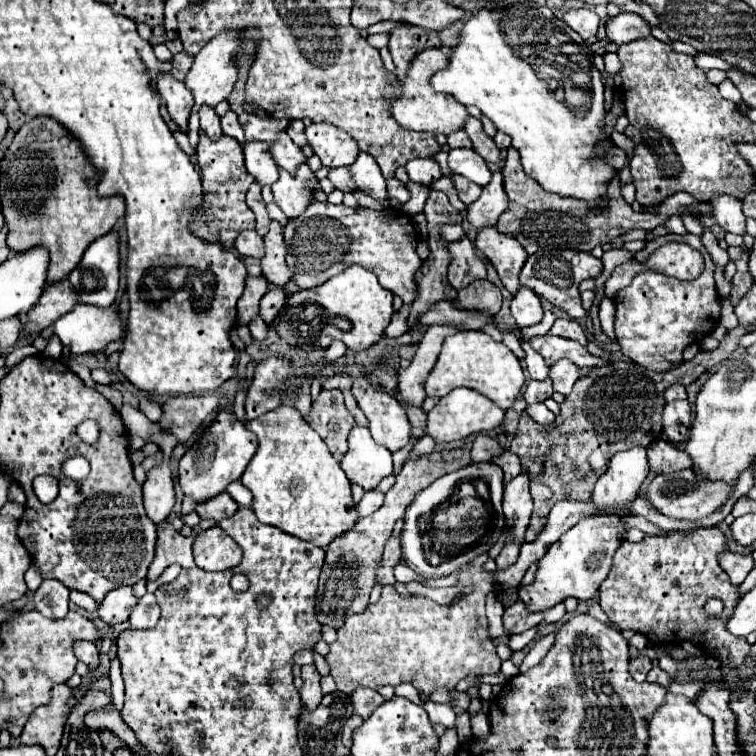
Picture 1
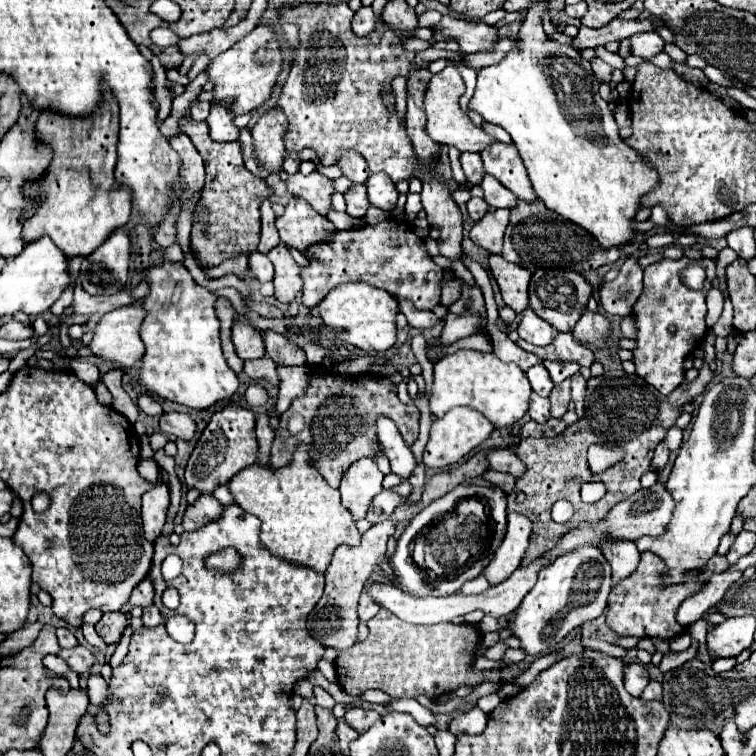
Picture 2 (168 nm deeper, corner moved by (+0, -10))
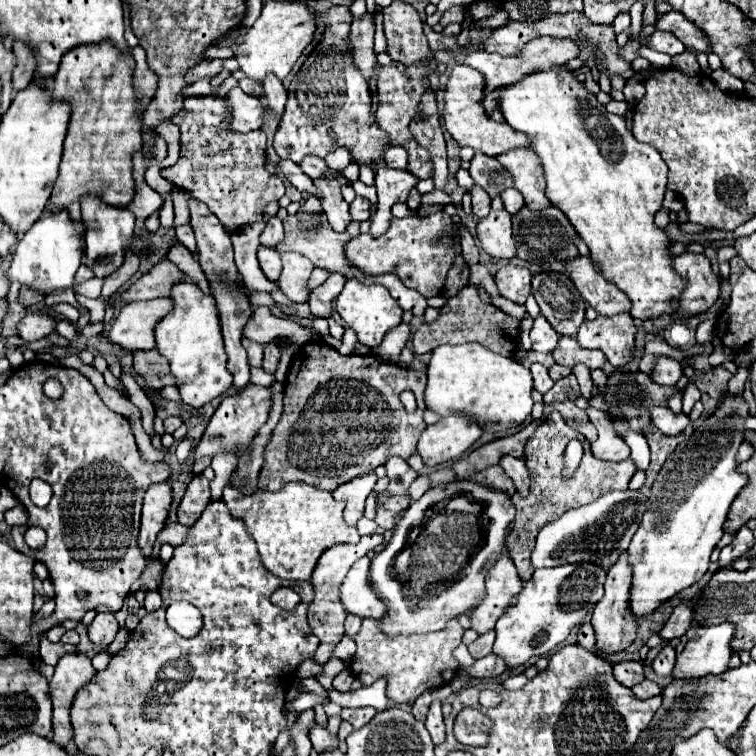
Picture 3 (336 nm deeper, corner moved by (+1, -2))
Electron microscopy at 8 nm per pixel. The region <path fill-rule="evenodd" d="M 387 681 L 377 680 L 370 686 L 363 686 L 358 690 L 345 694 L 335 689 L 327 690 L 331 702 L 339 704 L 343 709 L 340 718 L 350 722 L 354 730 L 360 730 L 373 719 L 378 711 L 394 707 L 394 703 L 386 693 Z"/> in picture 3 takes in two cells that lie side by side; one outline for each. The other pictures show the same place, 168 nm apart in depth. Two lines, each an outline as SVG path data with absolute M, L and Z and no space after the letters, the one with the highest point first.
M380 679L370 686L363 686L345 694L337 692L333 688L327 690L327 693L331 702L339 704L341 707L374 707L378 711L384 711L395 706L387 696L386 685L387 681Z
M342 707L340 718L350 722L354 730L360 730L373 719L378 710L374 707Z

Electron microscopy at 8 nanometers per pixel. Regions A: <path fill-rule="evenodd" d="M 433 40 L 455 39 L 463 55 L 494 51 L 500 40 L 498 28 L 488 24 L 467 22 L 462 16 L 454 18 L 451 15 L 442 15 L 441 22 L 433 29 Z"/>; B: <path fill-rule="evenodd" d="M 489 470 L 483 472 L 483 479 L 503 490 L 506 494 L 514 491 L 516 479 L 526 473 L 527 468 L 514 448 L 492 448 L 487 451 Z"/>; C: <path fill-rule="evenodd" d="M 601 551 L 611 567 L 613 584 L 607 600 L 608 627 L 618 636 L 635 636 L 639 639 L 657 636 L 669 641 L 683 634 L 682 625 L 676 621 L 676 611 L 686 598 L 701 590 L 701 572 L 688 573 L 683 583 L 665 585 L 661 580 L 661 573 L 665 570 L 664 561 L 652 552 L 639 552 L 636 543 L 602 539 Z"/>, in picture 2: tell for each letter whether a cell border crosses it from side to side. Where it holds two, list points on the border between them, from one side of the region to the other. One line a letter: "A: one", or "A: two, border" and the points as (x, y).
A: one
B: two, border (489, 469), (507, 472), (515, 479)
C: two, border (641, 553), (634, 571), (613, 587)

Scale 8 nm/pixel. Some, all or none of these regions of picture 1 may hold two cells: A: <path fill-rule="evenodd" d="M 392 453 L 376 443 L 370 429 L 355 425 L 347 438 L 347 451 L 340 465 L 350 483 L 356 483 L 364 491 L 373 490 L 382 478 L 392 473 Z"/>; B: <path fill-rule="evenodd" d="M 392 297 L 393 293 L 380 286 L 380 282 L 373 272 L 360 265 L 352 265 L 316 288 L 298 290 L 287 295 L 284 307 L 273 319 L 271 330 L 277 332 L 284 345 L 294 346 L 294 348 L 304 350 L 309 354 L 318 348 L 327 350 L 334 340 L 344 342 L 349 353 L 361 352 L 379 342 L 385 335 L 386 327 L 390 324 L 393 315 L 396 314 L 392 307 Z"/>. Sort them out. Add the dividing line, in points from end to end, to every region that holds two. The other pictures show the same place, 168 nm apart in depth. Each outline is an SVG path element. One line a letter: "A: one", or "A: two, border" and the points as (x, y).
A: one
B: one

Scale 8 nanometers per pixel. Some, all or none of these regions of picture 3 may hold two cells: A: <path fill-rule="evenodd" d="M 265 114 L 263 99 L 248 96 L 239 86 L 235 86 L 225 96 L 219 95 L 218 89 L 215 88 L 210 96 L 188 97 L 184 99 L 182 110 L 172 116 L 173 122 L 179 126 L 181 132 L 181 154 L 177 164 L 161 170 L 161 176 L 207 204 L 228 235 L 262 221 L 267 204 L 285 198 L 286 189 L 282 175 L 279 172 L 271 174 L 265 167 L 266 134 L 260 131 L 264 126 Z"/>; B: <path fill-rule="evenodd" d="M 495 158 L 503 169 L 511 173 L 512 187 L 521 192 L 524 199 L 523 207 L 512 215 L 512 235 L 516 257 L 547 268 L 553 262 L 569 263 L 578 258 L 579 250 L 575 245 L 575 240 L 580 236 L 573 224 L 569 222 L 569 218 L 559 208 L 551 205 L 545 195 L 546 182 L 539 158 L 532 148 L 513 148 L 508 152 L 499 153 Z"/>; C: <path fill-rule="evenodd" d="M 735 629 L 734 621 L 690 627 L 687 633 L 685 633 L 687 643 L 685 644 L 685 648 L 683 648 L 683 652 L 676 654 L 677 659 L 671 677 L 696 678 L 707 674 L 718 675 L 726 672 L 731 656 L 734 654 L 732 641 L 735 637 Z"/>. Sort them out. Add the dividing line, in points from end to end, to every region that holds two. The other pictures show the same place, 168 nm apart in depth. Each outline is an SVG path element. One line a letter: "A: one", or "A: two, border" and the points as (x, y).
A: two, border (224, 96), (223, 101), (226, 104), (228, 113), (227, 126), (236, 132), (259, 131)
B: two, border (524, 205), (531, 209), (539, 209), (550, 205)
C: one

